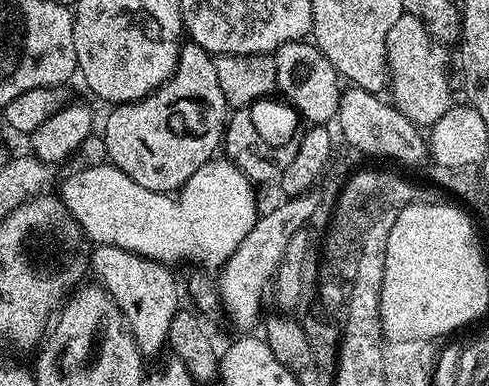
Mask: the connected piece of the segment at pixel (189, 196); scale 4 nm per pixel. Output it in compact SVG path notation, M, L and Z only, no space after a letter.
M212 159L197 167L197 171L193 171L190 179L178 190L179 201L174 201L176 198L172 194L149 191L149 187L133 183L133 179L129 179L129 175L125 175L125 171L115 165L102 164L87 165L77 170L64 183L61 192L61 200L67 212L79 224L80 230L88 238L92 237L95 245L116 245L142 257L162 261L168 267L175 267L178 261L192 261L195 267L215 271L224 266L237 251L242 239L253 230L261 214L261 208L255 202L256 186L242 169L226 159Z

